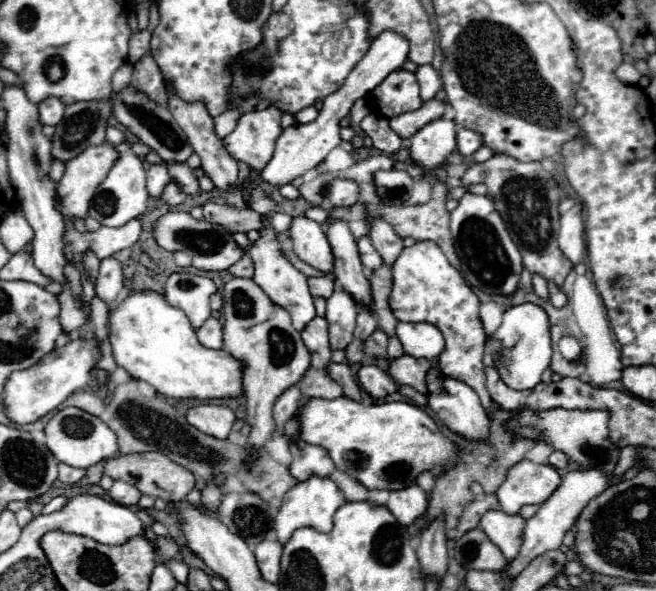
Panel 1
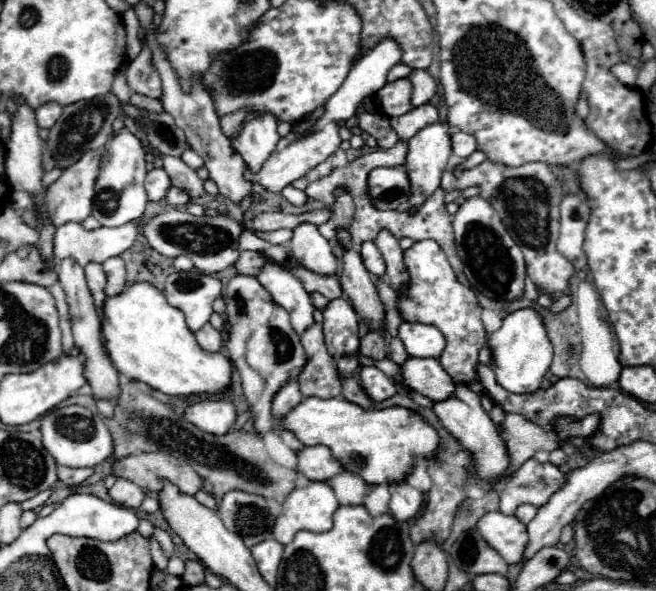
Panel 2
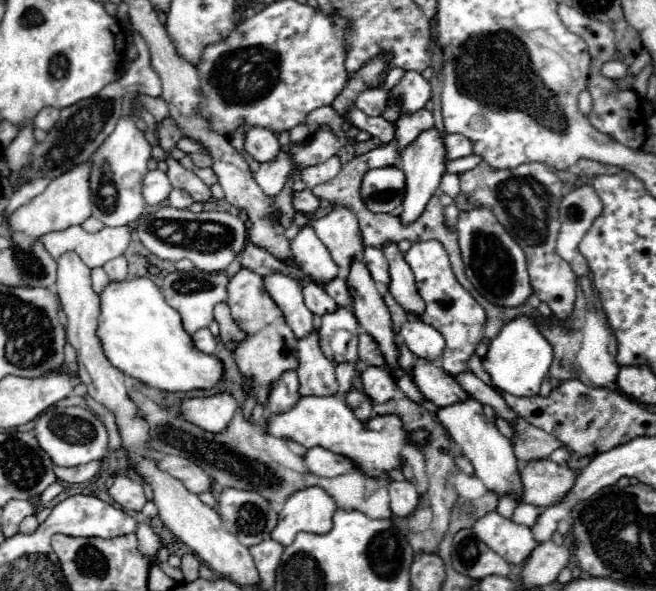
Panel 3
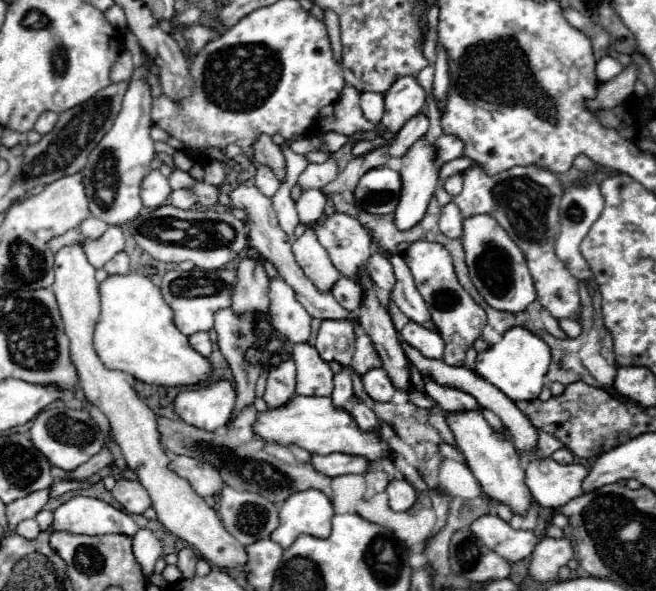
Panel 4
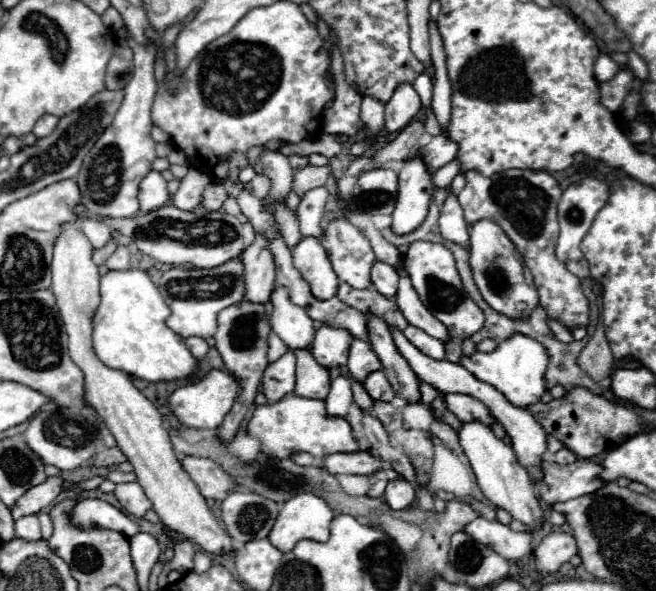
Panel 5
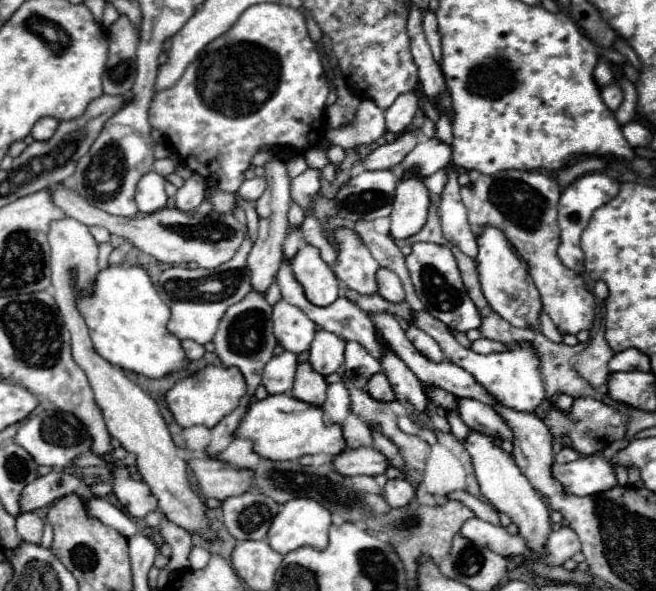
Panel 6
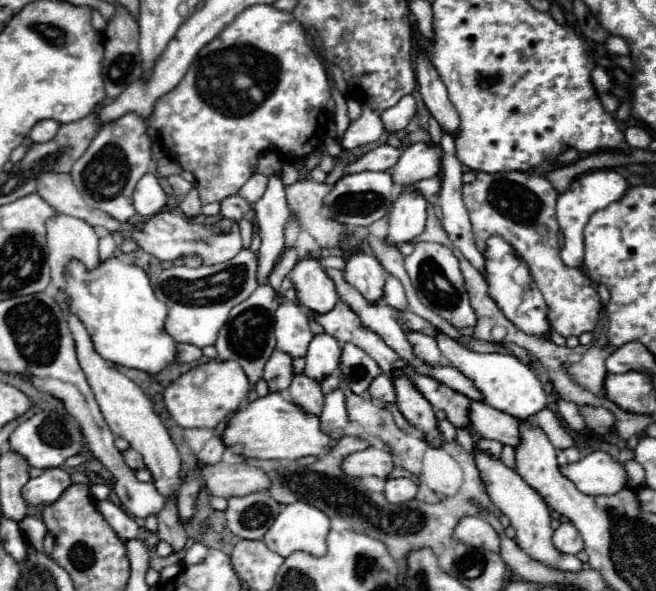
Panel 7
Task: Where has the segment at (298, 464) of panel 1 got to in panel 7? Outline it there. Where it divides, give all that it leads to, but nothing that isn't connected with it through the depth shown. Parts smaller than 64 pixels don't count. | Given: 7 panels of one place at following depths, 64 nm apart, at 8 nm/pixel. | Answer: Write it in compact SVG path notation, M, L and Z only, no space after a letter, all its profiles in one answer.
M374 446L354 452L342 460L344 474L348 474L352 478L360 478L360 476L388 478L392 468L394 468L392 454L384 448L374 448Z

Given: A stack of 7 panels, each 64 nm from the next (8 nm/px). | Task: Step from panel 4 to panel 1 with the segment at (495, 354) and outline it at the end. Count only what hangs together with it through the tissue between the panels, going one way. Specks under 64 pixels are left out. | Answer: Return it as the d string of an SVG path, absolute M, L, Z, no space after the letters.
M526 302L512 306L504 312L500 328L488 340L488 352L498 362L498 372L502 380L514 390L534 388L542 380L542 372L550 364L552 342L550 342L550 318L538 304Z

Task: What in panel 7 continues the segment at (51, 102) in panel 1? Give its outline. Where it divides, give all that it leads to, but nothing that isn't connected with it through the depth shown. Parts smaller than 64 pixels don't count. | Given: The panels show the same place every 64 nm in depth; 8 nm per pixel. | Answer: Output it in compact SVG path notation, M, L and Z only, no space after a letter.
M40 120L32 128L30 138L32 138L32 142L48 142L48 140L54 138L54 134L58 132L58 128L60 128L60 124L56 120Z

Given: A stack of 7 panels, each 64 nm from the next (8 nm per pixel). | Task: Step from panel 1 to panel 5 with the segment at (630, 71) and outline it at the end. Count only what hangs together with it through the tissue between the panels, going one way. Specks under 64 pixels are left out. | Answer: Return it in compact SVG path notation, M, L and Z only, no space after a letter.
M600 54L600 58L596 60L596 66L594 66L594 74L596 74L598 82L608 82L610 78L614 78L618 74L618 70L620 70L620 66L608 54Z

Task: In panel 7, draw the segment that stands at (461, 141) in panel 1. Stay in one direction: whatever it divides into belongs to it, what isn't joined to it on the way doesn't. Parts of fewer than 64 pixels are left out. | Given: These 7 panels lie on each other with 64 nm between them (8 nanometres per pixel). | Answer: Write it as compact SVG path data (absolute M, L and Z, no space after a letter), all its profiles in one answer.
M416 142L410 148L404 150L396 166L392 168L392 180L400 186L416 184L424 178L436 176L442 168L442 158L444 152L440 146L432 142Z

